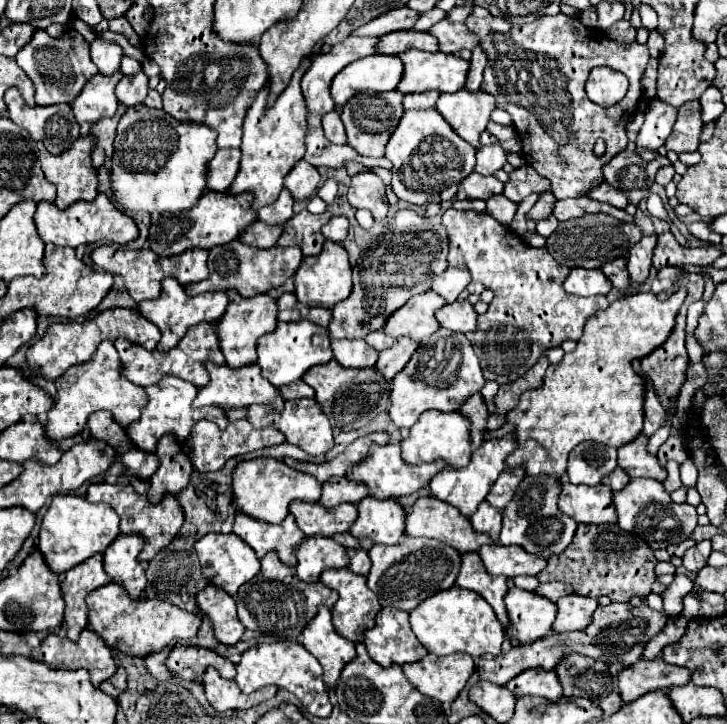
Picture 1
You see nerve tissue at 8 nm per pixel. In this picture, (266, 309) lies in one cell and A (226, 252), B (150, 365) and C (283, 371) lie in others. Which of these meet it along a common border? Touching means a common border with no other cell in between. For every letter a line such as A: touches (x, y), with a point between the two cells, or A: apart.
A: touches (244, 297)
B: touches (219, 343)
C: touches (260, 337)

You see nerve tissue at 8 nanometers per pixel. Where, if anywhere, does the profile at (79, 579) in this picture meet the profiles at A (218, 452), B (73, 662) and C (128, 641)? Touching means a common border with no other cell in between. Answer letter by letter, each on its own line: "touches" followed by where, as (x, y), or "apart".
A: apart
B: touches (78, 637)
C: touches (87, 596)

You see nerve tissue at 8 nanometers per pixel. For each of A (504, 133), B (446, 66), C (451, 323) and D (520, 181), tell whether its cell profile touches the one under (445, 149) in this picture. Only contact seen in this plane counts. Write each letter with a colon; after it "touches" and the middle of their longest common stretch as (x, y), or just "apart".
A: apart
B: apart
C: apart
D: apart

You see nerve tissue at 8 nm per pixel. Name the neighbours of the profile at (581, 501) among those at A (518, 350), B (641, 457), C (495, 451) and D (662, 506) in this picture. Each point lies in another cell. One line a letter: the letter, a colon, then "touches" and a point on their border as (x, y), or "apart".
A: apart
B: apart
C: apart
D: touches (615, 507)

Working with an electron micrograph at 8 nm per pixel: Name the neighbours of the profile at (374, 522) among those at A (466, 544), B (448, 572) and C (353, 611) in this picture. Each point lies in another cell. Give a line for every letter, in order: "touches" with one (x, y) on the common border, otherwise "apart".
A: touches (405, 523)
B: touches (390, 544)
C: apart

